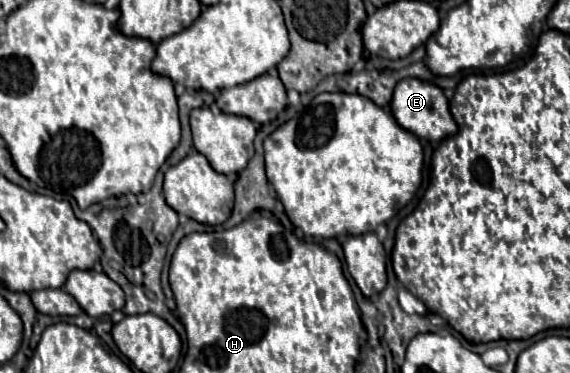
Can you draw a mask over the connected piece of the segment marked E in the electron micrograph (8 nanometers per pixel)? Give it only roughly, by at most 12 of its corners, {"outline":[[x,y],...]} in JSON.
{"outline":[[401,80],[391,110],[401,128],[439,142],[457,134],[441,88]]}

